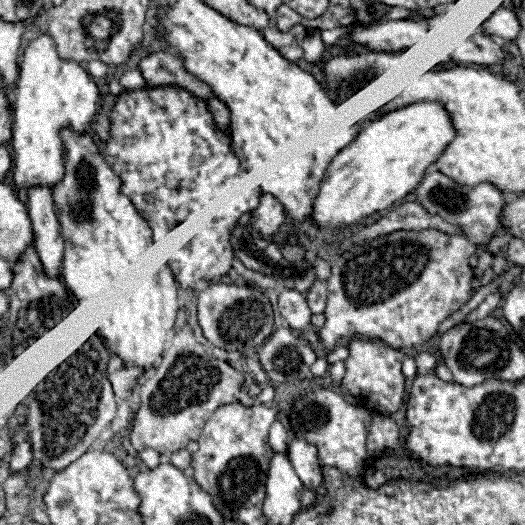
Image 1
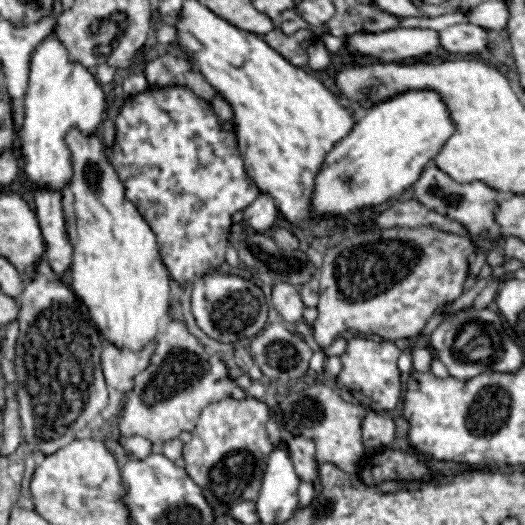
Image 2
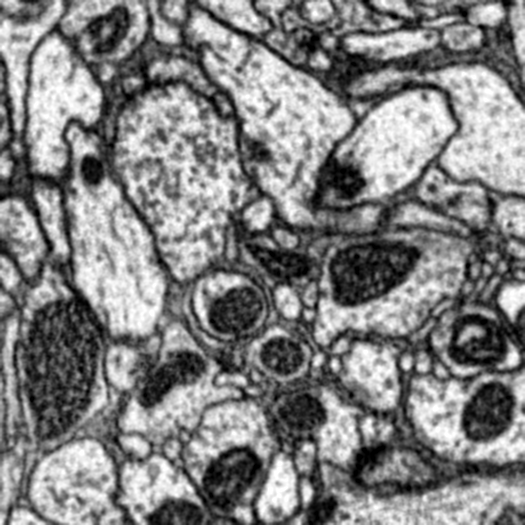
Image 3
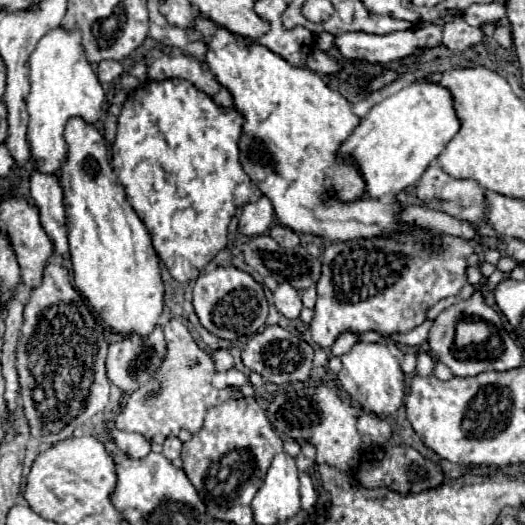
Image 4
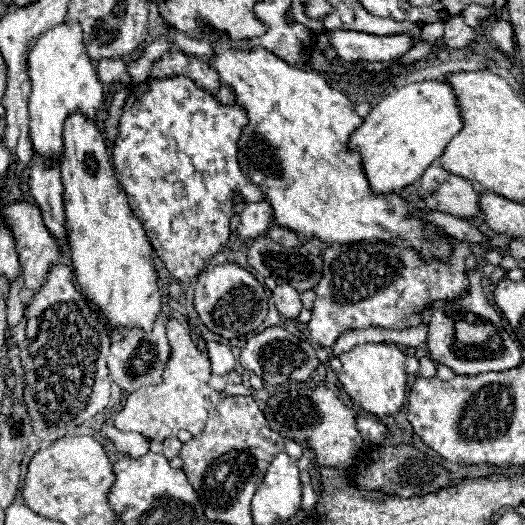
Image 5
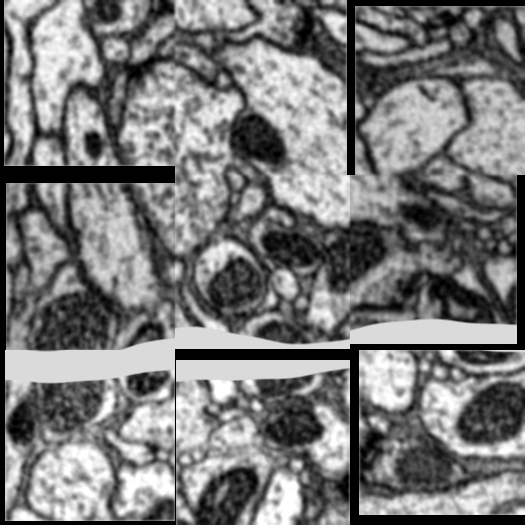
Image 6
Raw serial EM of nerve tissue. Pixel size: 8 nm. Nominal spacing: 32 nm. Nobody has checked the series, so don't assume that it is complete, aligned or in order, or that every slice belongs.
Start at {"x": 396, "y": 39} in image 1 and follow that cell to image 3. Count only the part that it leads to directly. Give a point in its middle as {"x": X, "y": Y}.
{"x": 400, "y": 45}

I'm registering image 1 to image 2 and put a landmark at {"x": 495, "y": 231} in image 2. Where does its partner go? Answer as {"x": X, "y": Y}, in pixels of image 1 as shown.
{"x": 497, "y": 233}

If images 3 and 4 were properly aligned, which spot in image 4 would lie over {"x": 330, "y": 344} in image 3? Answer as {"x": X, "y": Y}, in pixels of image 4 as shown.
{"x": 330, "y": 344}

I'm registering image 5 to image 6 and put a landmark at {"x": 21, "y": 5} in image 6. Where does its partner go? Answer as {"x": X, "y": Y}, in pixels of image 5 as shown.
{"x": 19, "y": 29}

